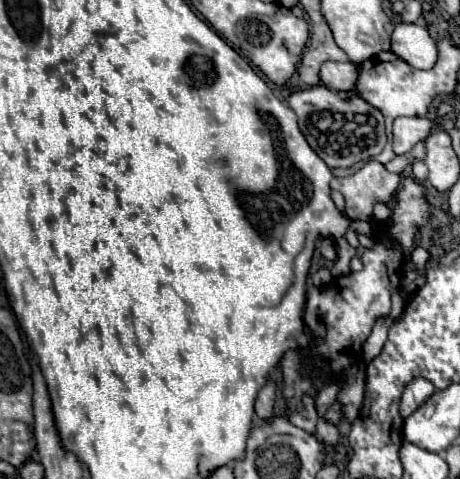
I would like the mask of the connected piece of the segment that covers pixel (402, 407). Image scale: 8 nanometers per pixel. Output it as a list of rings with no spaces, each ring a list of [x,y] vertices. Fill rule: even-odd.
[[[413,378],[401,396],[401,404],[399,404],[399,412],[403,418],[407,418],[411,412],[415,412],[431,394],[435,392],[435,386],[425,380],[425,378]]]

